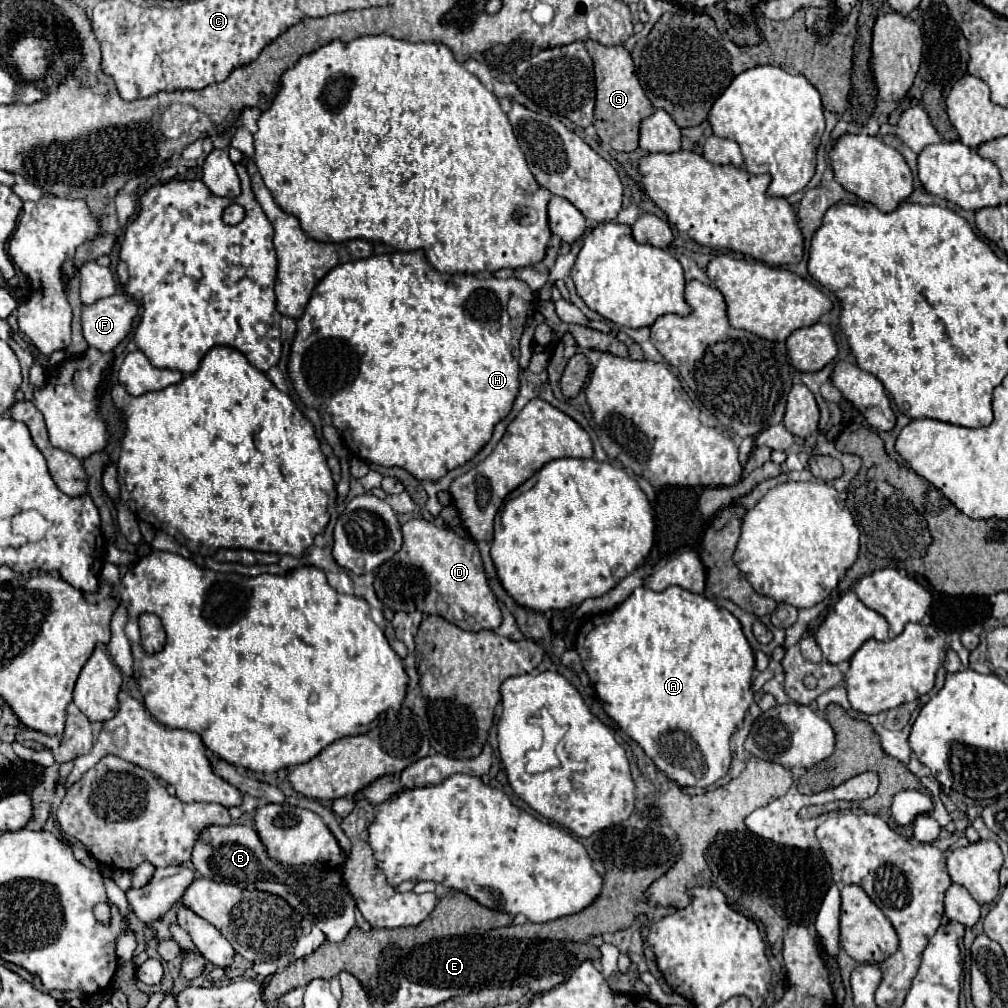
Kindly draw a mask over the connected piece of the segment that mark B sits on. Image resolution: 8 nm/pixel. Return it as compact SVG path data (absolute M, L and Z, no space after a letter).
M230 824L228 828L208 828L208 832L200 834L200 840L192 850L192 864L204 878L210 878L214 882L234 884L244 890L262 890L280 896L300 916L310 914L314 926L322 930L328 942L342 942L356 926L356 898L344 890L344 880L338 872L328 872L324 876L308 876L304 872L296 872L290 866L274 862L266 854L266 846L258 838L256 830L250 826Z

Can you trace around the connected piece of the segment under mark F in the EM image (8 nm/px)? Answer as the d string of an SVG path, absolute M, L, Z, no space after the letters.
M122 292L84 306L82 330L86 342L100 352L112 352L130 334L136 314L138 304Z

